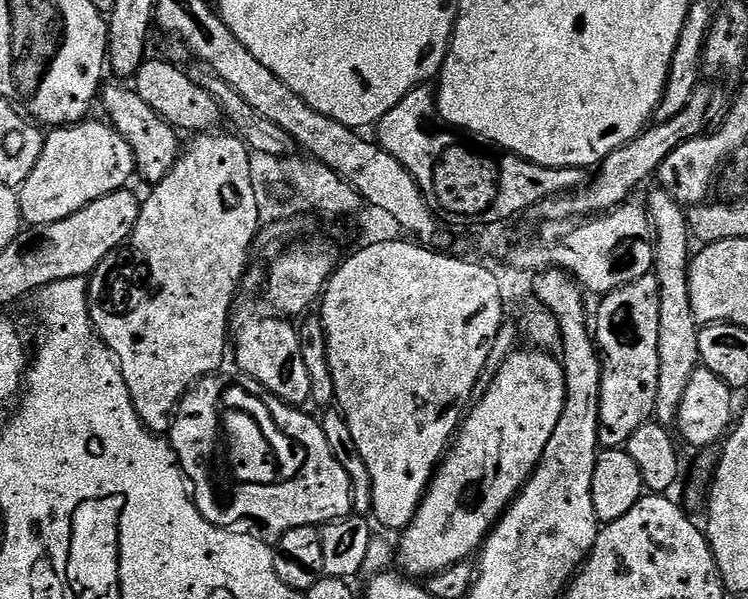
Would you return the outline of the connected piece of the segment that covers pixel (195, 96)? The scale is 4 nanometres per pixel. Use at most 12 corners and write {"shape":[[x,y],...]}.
{"shape":[[145,59],[134,87],[181,133],[213,131],[218,102],[183,67]]}

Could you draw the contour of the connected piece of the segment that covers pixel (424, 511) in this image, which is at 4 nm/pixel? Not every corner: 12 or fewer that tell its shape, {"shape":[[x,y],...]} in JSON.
{"shape":[[510,353],[463,417],[400,564],[465,563],[562,418],[561,361]]}

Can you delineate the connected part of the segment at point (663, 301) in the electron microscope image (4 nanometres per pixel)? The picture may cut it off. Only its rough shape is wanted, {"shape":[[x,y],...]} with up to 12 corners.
{"shape":[[655,190],[646,211],[656,249],[658,398],[676,423],[701,367],[690,302],[685,209]]}

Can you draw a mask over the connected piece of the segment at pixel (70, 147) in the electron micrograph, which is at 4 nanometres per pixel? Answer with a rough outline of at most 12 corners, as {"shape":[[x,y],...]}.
{"shape":[[95,118],[51,129],[20,185],[23,223],[62,222],[136,170]]}

